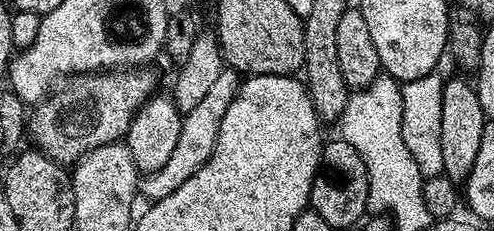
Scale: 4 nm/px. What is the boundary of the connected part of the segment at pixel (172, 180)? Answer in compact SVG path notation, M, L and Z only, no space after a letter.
M224 69L217 77L217 81L213 81L213 86L205 92L205 98L194 109L183 115L181 137L177 137L177 145L173 148L169 161L165 161L161 169L148 171L142 176L142 198L144 195L147 201L154 201L161 197L169 197L173 189L185 185L185 181L189 181L189 177L193 177L193 173L197 173L197 169L201 169L201 165L209 161L215 148L215 138L219 135L219 122L221 117L225 117L225 109L229 109L229 105L239 94L240 82L240 72Z

